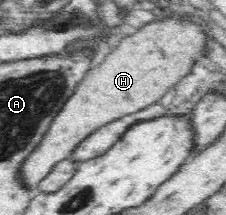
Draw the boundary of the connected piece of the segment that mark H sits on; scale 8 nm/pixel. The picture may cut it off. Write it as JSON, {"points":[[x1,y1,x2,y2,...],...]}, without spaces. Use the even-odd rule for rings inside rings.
{"points":[[158,18,112,47,110,53,94,68,89,68,62,109,54,115,34,150,19,163,16,181,27,192,37,192,42,179,73,152,94,130,120,117,136,113,158,101,165,92,190,73,191,66,202,56,204,30,190,20]]}

